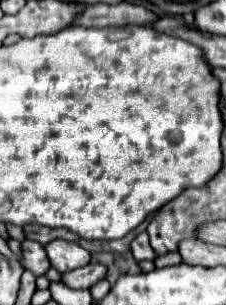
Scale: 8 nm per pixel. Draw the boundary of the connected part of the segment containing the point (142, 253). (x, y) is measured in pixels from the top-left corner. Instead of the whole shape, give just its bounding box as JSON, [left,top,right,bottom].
[131,232,155,260]

